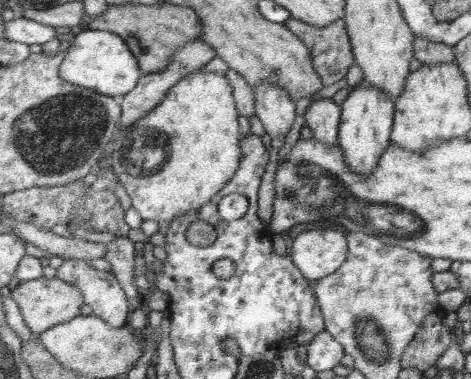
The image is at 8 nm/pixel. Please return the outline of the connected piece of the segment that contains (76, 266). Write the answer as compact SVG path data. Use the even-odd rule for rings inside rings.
M77 258L65 259L55 271L55 277L63 278L63 281L71 282L82 292L84 300L93 310L92 314L103 318L110 326L115 328L128 325L128 319L132 313L131 301L129 301L126 290L123 289L118 277L107 271L100 271L88 265L85 260Z

